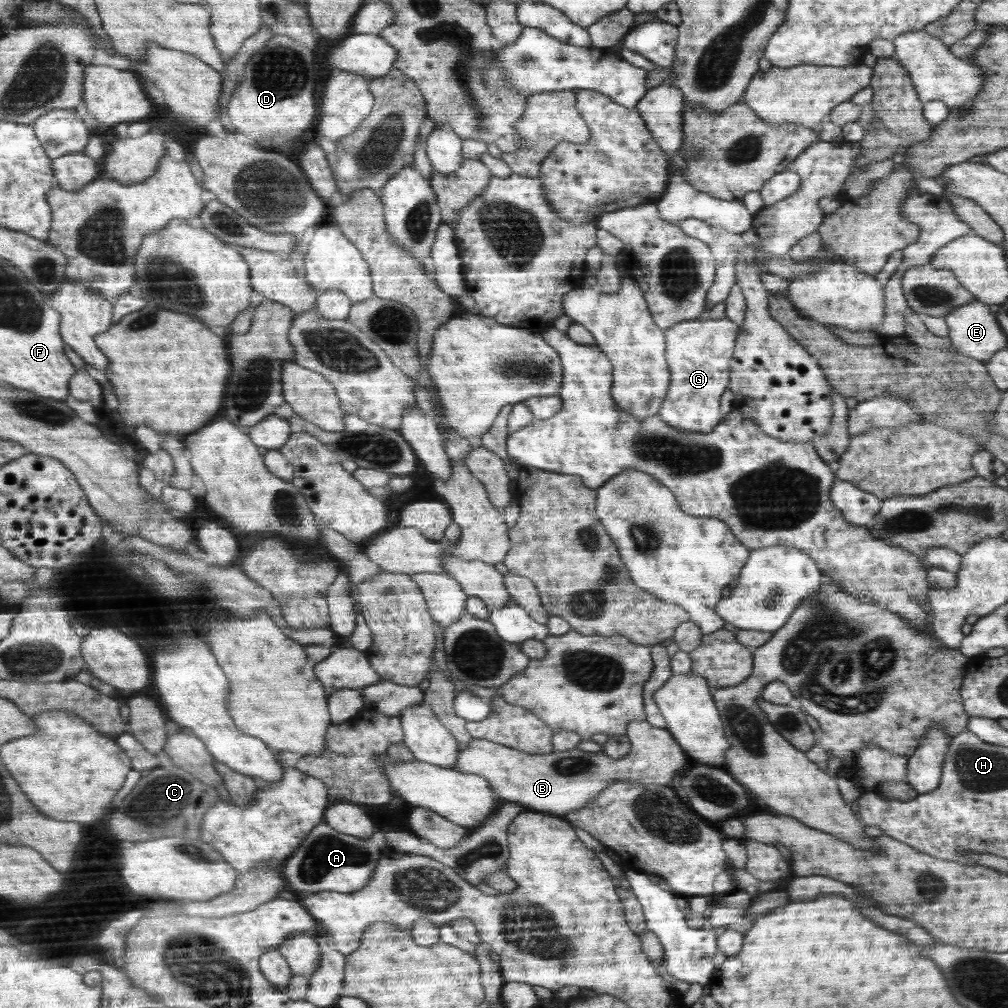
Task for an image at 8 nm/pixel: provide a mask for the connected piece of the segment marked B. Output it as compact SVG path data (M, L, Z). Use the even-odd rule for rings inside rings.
M646 720L632 721L628 725L626 736L631 743L631 749L618 760L603 752L584 752L578 748L533 755L500 743L473 739L469 745L460 746L454 769L486 778L491 789L496 792L496 797L503 802L518 803L526 810L558 816L582 810L603 788L614 781L668 786L674 774L685 773L688 760L679 742L676 742L667 729L651 726Z

